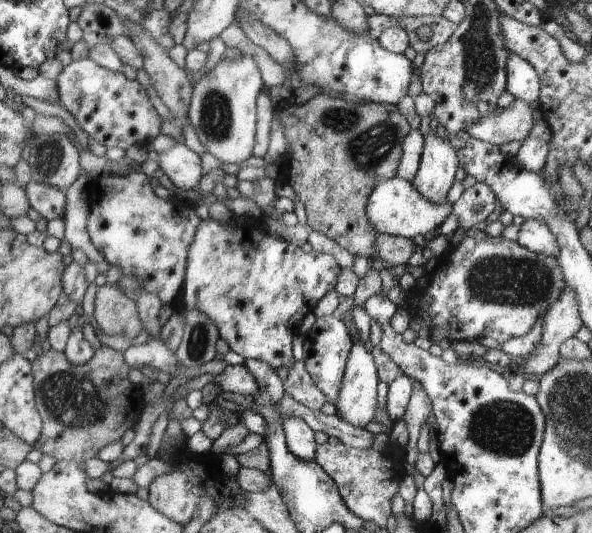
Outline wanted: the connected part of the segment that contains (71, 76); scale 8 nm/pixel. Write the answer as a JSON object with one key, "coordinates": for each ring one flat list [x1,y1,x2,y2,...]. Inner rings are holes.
{"coordinates":[[81,57,79,61,72,61,63,68,63,71,55,80,57,93,59,93,60,105,69,111,77,121,81,129,88,133,91,141,97,141,99,145,107,147,121,147,127,151,133,145,146,147,159,133,163,119,159,117,153,104,149,101,149,96,145,89,137,80,129,80,123,72,114,72,97,65,89,57]]}

